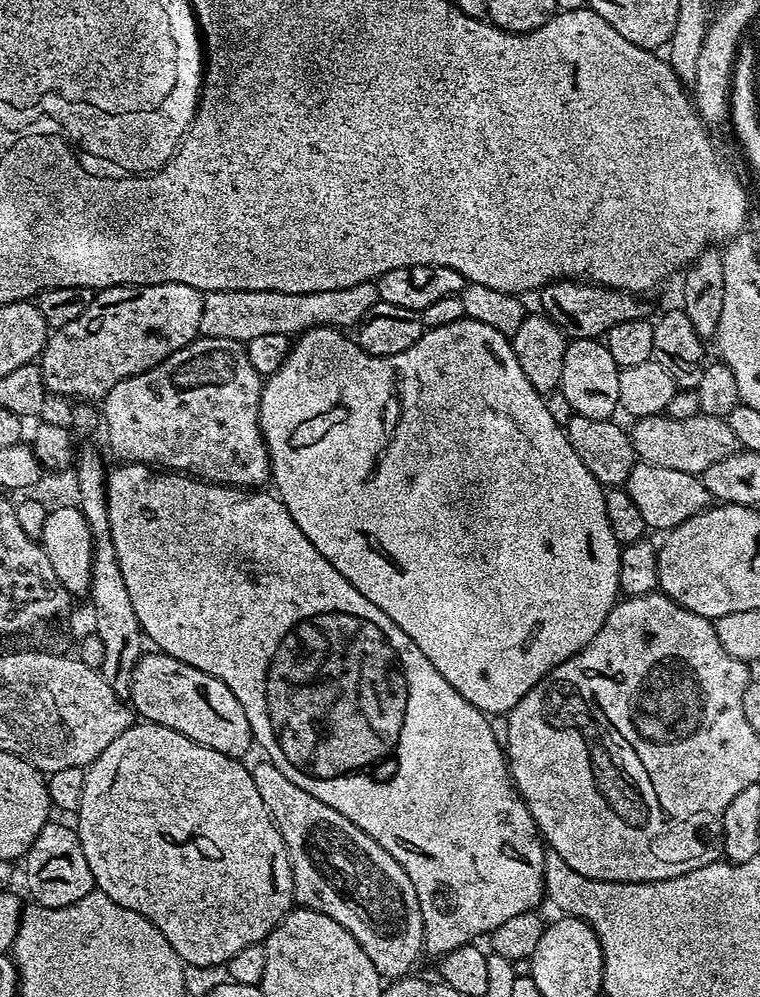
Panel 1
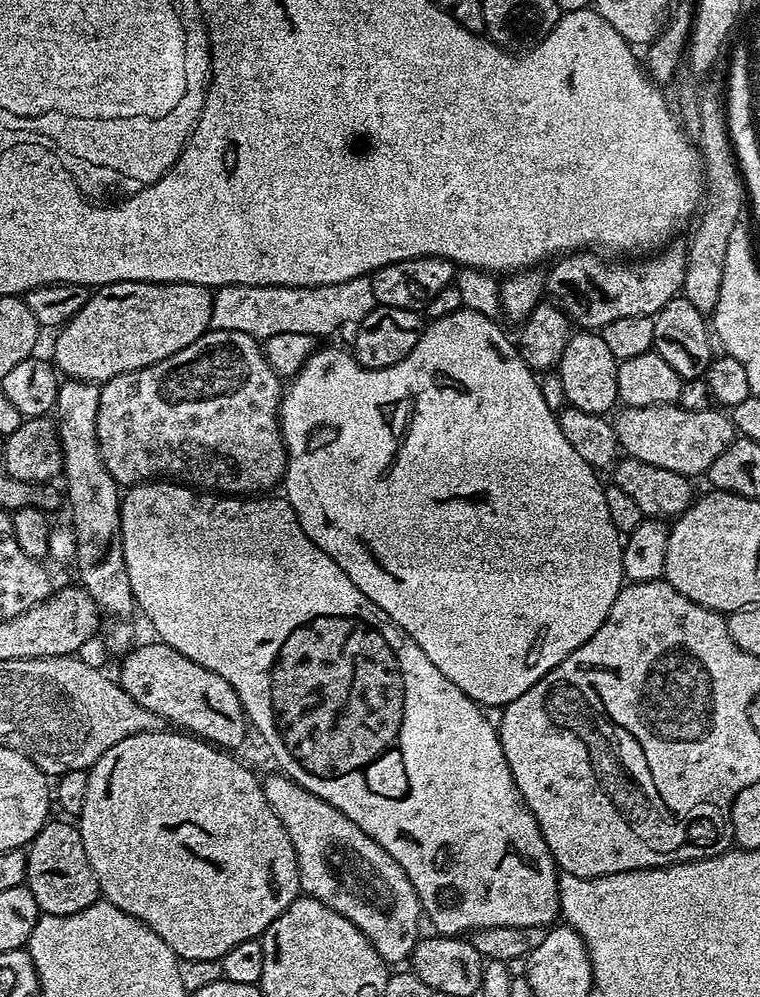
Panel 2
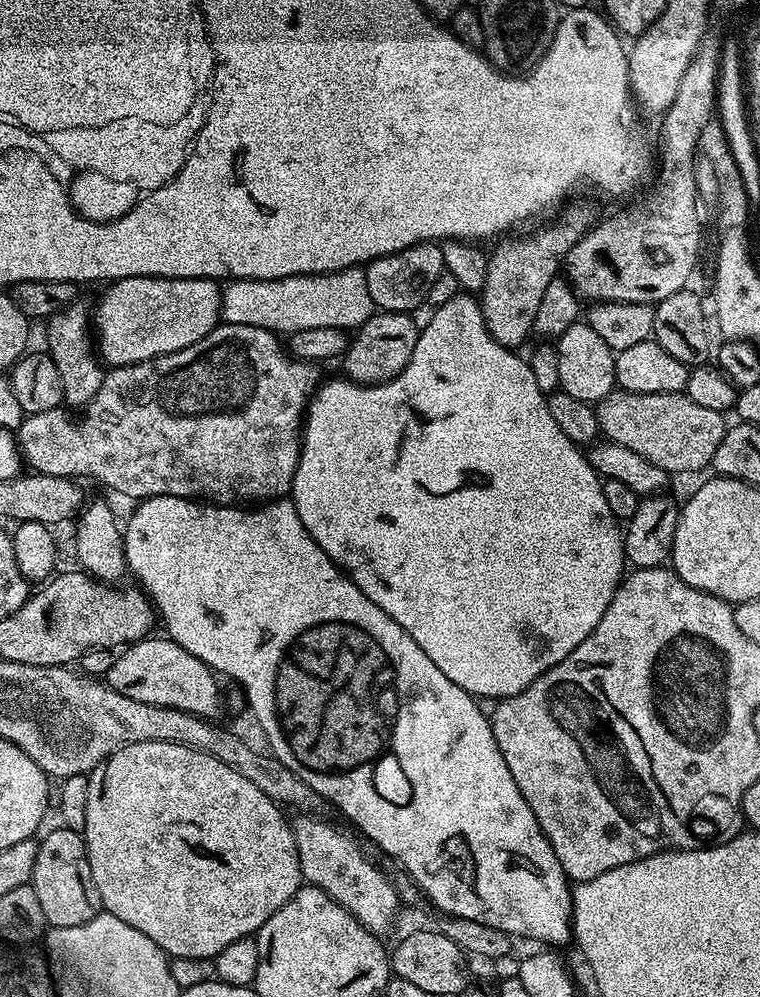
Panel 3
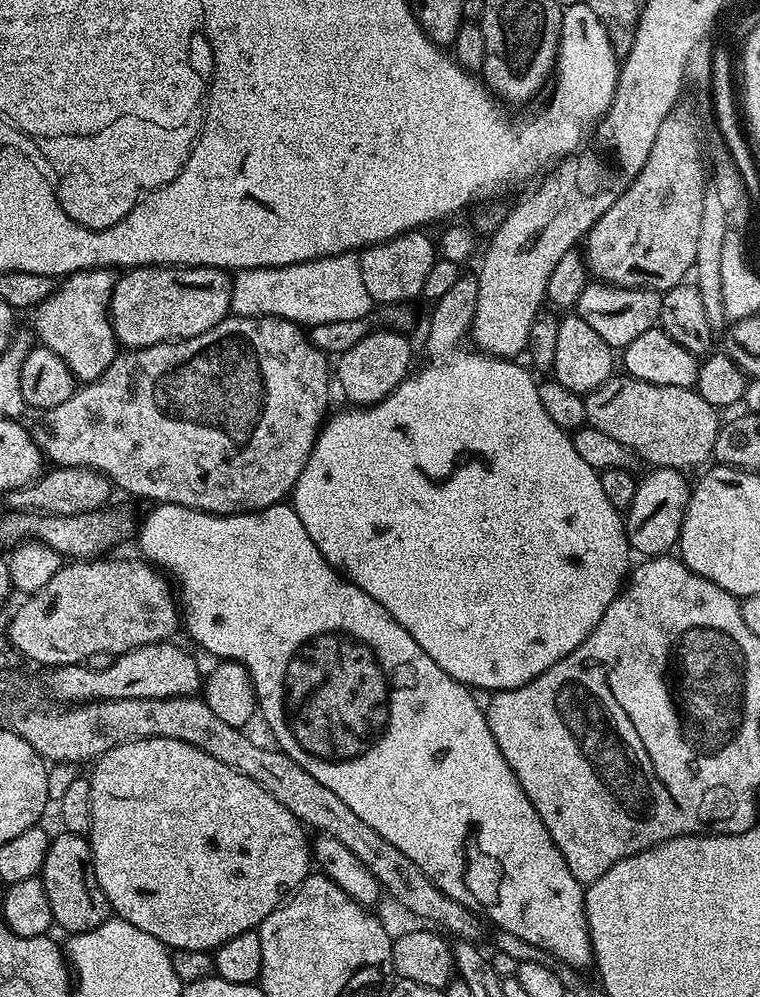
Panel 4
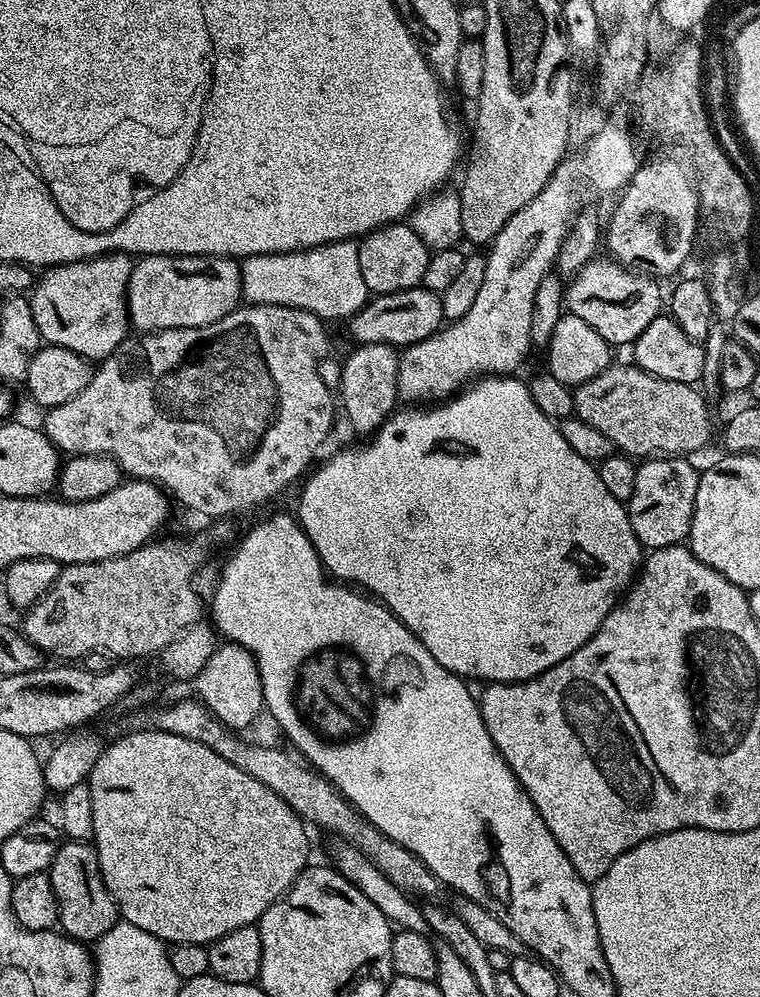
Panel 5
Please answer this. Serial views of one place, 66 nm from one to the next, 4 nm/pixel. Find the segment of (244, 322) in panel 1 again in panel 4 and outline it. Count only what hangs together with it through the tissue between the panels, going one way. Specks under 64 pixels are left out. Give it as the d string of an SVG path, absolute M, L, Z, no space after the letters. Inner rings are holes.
M356 252L277 268L241 268L232 276L230 306L237 316L277 316L301 326L363 320L374 301L362 283Z

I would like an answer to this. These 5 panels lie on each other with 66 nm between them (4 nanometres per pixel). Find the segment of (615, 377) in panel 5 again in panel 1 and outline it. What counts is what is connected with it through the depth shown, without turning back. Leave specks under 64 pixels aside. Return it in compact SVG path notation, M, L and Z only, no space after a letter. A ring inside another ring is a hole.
M667 414L659 416L642 416L630 428L632 445L637 457L645 464L666 466L666 470L682 470L695 476L710 470L714 462L722 462L722 458L730 458L738 450L734 430L730 430L727 419L722 416L691 416L690 418L674 418Z

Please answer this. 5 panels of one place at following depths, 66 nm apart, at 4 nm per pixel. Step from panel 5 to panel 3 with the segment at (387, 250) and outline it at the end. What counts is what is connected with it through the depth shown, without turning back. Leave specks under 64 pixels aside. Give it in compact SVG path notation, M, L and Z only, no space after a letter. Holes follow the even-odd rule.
M436 242L415 244L413 248L398 254L386 254L377 260L369 260L364 268L366 287L370 290L373 305L382 312L415 313L415 308L427 301L430 286L438 282L445 271L443 250Z

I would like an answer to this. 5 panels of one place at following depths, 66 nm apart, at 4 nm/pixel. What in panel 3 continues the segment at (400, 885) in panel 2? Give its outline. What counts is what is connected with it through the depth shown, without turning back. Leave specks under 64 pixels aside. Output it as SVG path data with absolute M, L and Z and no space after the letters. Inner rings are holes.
M300 814L292 824L296 835L300 871L303 879L323 889L334 897L348 912L354 914L360 924L377 934L392 922L392 913L400 907L399 892L395 881L378 866L364 857L364 852L343 832L328 820L319 820L316 814Z

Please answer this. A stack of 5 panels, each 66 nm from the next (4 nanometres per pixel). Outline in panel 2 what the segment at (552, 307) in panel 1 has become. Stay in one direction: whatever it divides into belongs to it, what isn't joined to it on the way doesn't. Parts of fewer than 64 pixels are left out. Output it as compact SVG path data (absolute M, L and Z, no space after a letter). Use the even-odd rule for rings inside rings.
M677 246L665 247L663 250L657 253L649 255L647 258L641 259L639 262L633 263L636 264L633 266L633 268L623 268L623 266L620 264L608 264L604 268L603 258L605 259L605 257L603 255L597 254L592 250L581 250L579 252L565 255L563 258L557 259L555 263L553 263L556 265L554 265L552 269L547 269L546 279L544 282L544 291L546 293L547 299L551 301L551 303L557 304L558 307L562 309L566 315L568 315L568 319L572 321L573 325L575 325L575 327L580 330L599 330L606 327L610 322L618 322L622 318L638 318L639 316L653 317L656 315L656 313L664 309L666 305L668 305L668 303L673 300L673 298L681 295L684 286L684 262L686 259L686 252L683 247L676 247Z

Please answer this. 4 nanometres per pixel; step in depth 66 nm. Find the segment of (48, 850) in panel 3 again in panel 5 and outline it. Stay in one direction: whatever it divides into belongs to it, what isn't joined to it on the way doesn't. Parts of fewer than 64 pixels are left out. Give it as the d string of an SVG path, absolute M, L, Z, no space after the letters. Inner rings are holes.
M83 840L61 843L47 873L50 886L54 886L54 898L58 902L59 927L73 940L95 942L118 922L116 903L106 890L96 850L91 843Z

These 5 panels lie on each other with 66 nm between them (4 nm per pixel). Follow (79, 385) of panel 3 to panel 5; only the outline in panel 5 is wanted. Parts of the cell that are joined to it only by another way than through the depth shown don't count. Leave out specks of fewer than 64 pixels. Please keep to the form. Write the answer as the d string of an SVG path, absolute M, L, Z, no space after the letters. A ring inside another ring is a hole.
M105 252L91 260L45 268L30 289L34 323L45 345L74 350L89 362L105 360L129 335L128 283L134 260L127 252Z

